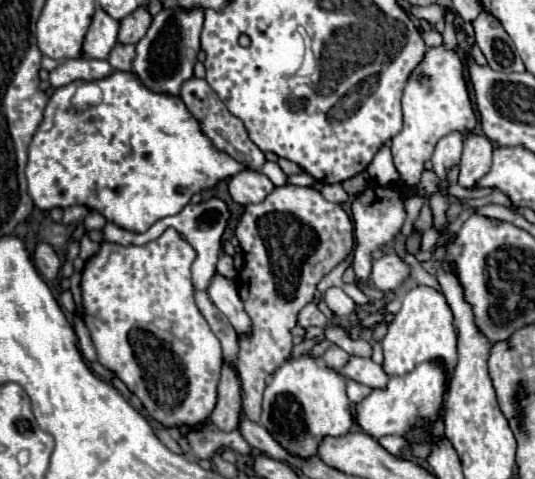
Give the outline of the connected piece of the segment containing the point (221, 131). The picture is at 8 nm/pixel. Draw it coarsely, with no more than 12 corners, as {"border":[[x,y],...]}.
{"border":[[190,77],[180,97],[216,149],[262,169],[264,153],[206,79]]}

